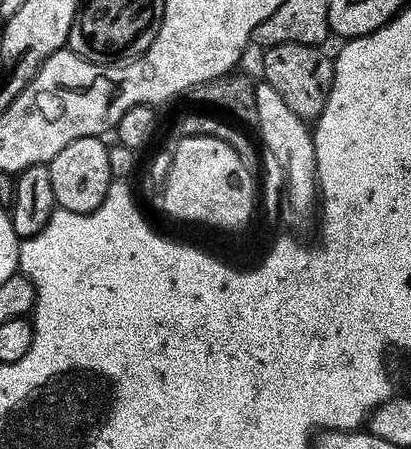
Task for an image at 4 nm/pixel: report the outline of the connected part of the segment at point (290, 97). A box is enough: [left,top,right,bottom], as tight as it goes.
[264,44,335,122]

